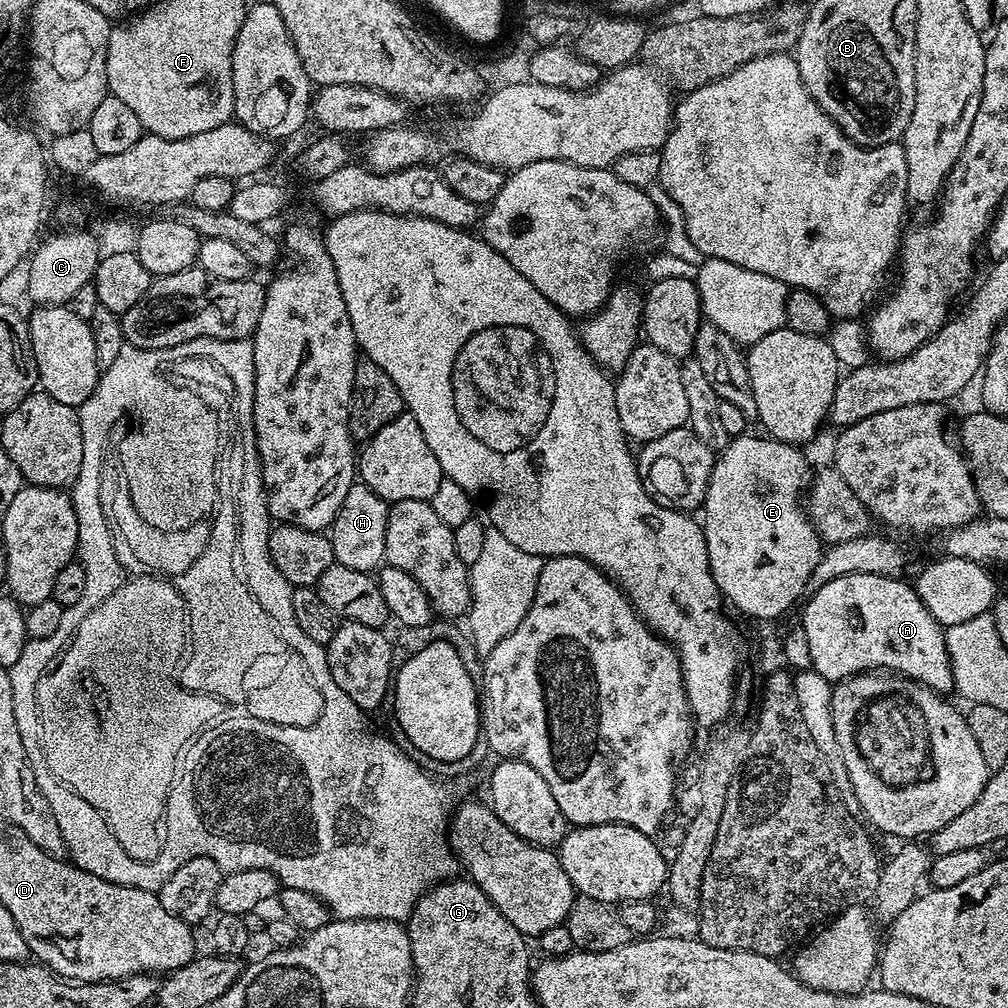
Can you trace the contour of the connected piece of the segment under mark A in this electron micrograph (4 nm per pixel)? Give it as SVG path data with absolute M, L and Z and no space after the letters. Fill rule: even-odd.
M851 572L834 578L834 582L826 582L826 586L815 589L811 595L807 597L809 600L804 608L802 627L810 641L811 669L822 678L839 682L862 672L883 670L888 674L904 676L907 680L916 680L941 694L953 691L952 662L944 641L945 629L930 614L909 581L907 584L904 578Z

